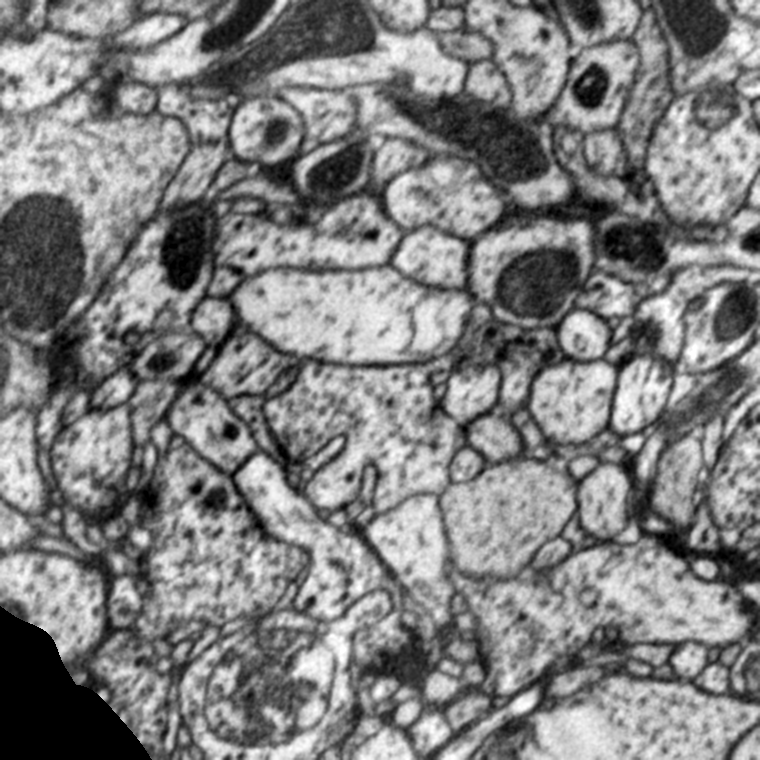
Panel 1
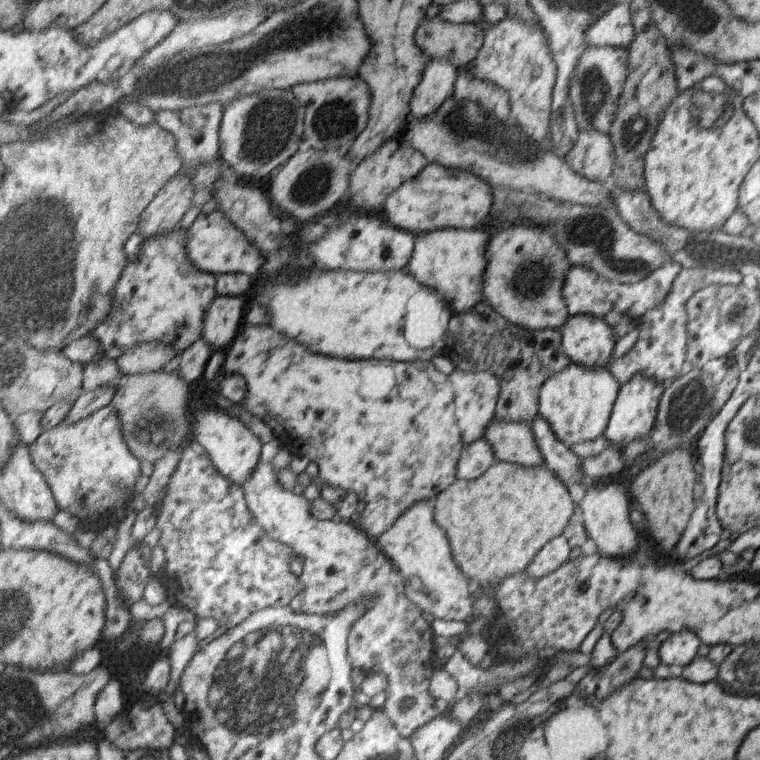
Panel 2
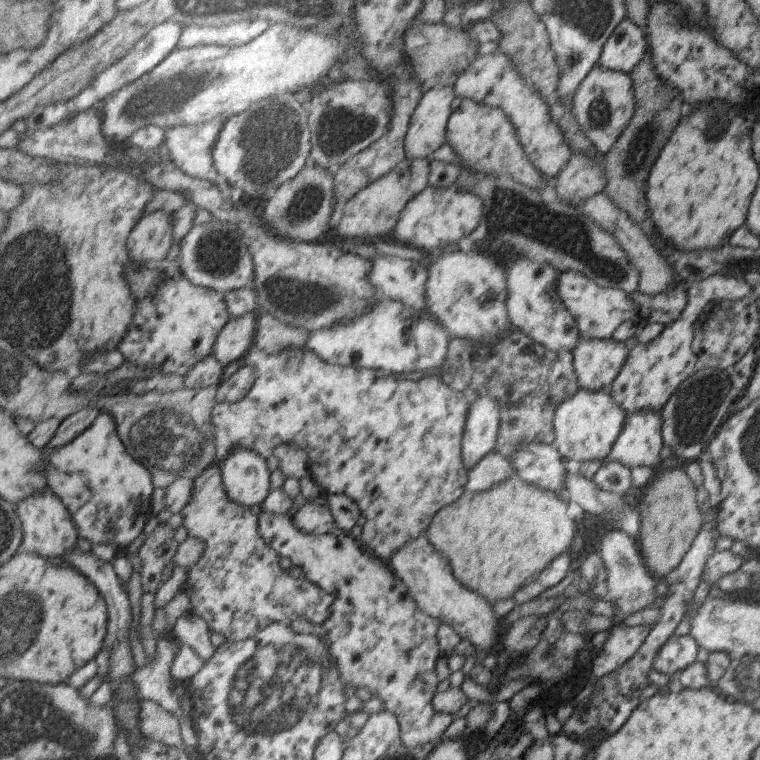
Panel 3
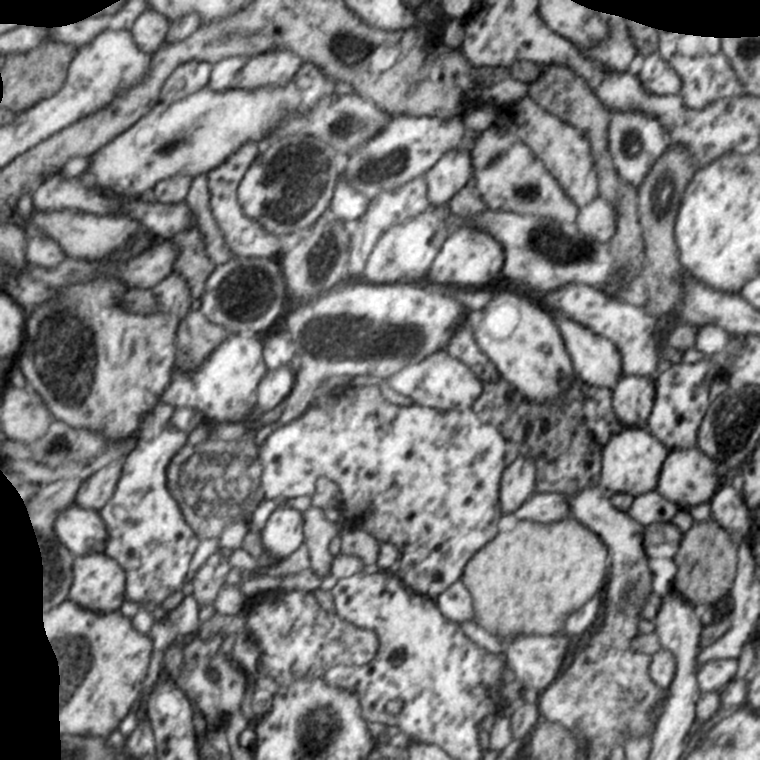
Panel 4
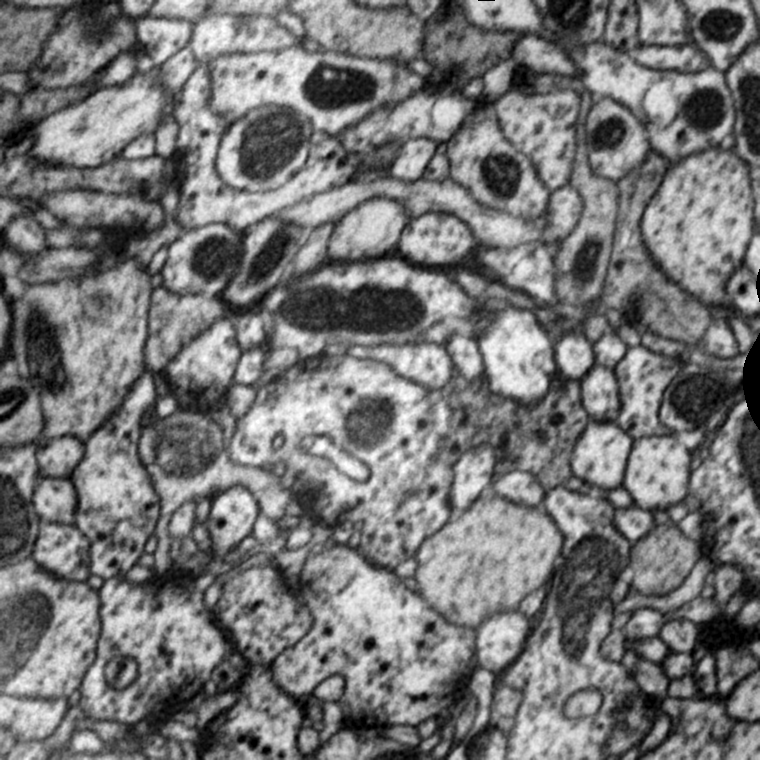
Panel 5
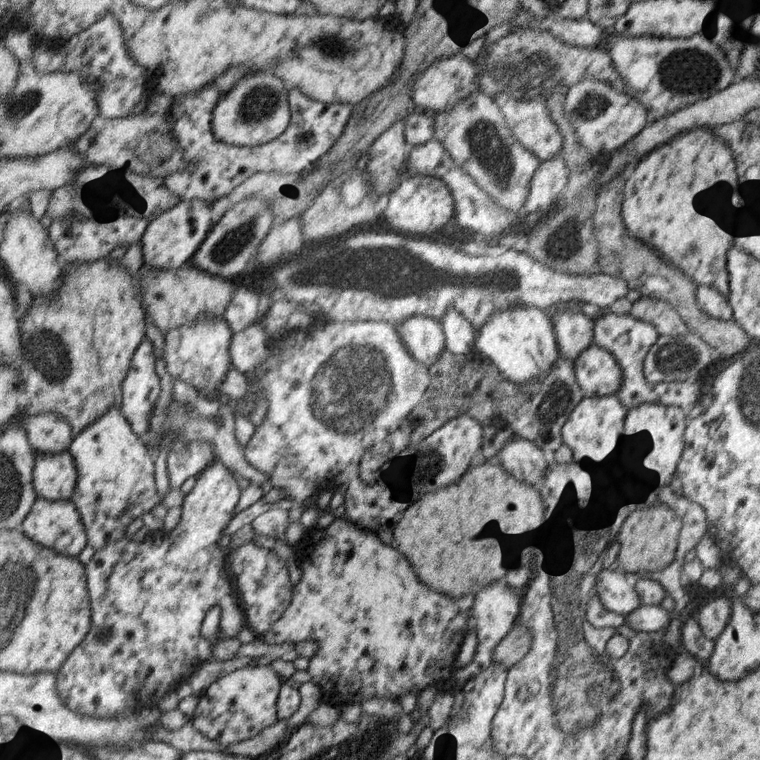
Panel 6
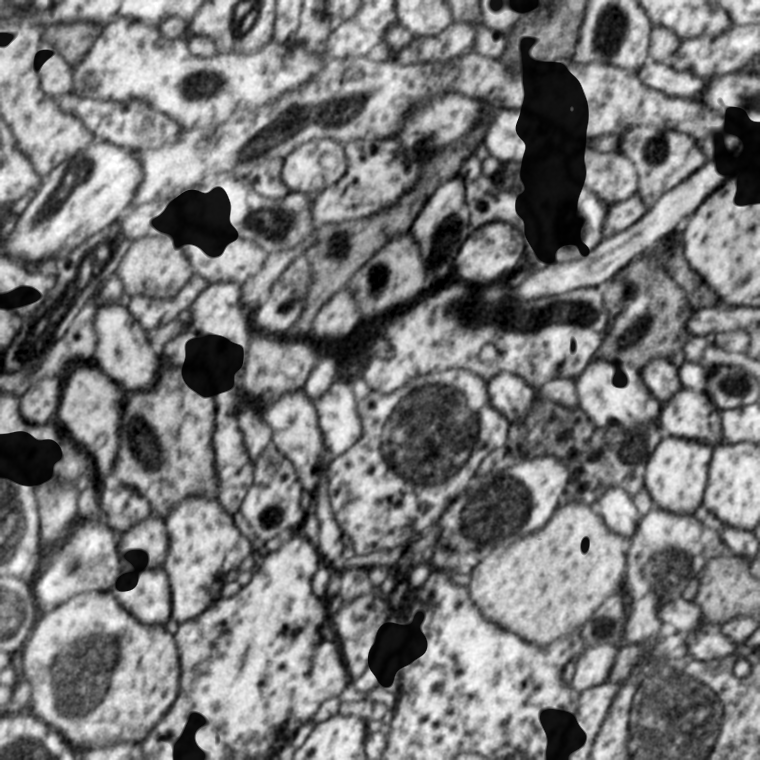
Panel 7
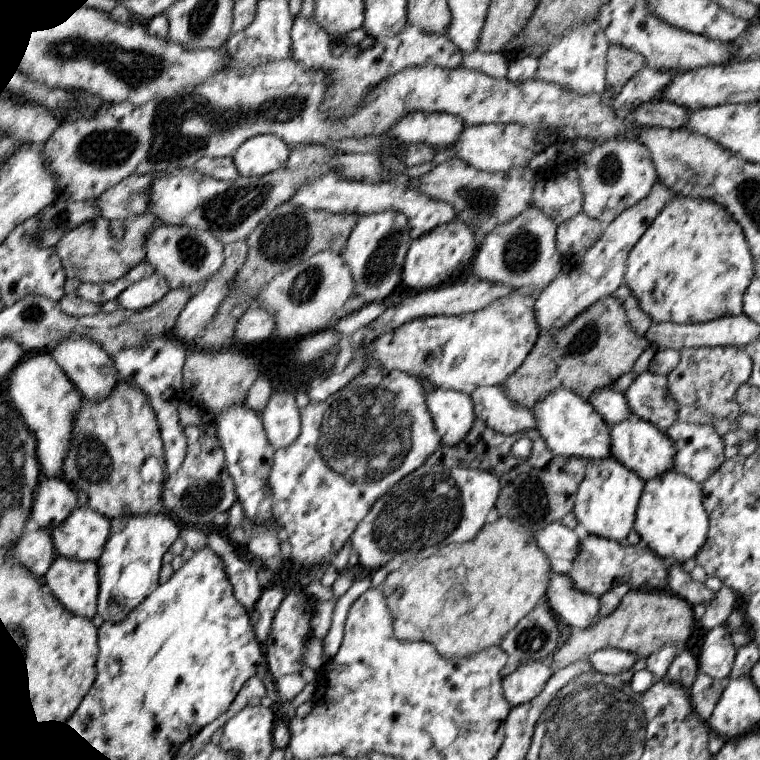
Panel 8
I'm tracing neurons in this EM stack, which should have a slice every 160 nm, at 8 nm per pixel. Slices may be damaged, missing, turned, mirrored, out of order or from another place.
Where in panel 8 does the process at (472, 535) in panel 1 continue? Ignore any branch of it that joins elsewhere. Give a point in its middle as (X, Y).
(466, 600)

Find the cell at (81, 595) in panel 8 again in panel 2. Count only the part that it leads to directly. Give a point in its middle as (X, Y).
(21, 487)

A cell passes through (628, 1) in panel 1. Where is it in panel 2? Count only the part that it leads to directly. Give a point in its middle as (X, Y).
(614, 30)

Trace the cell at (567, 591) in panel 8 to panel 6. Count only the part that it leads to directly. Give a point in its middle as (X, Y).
(616, 589)

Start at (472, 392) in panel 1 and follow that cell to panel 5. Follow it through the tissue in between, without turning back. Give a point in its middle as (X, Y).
(477, 468)

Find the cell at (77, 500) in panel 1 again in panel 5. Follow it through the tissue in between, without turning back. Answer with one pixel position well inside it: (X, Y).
(118, 509)

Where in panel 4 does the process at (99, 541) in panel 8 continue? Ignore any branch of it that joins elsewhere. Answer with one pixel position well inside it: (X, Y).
(85, 532)

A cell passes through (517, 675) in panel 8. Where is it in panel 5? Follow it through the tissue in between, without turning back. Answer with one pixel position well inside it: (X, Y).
(502, 638)

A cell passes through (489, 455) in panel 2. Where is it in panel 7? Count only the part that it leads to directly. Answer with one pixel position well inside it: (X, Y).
(620, 512)

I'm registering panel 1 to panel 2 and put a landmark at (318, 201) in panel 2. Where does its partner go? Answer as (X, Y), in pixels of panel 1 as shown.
(322, 209)

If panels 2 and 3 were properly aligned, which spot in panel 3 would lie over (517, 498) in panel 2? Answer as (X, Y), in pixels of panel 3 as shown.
(521, 506)

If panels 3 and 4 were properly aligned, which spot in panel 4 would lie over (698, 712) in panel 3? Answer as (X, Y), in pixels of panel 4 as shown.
(745, 732)

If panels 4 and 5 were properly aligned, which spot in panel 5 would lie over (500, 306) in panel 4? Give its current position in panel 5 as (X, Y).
(468, 278)

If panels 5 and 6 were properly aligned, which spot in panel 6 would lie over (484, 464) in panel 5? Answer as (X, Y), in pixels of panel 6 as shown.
(472, 424)

